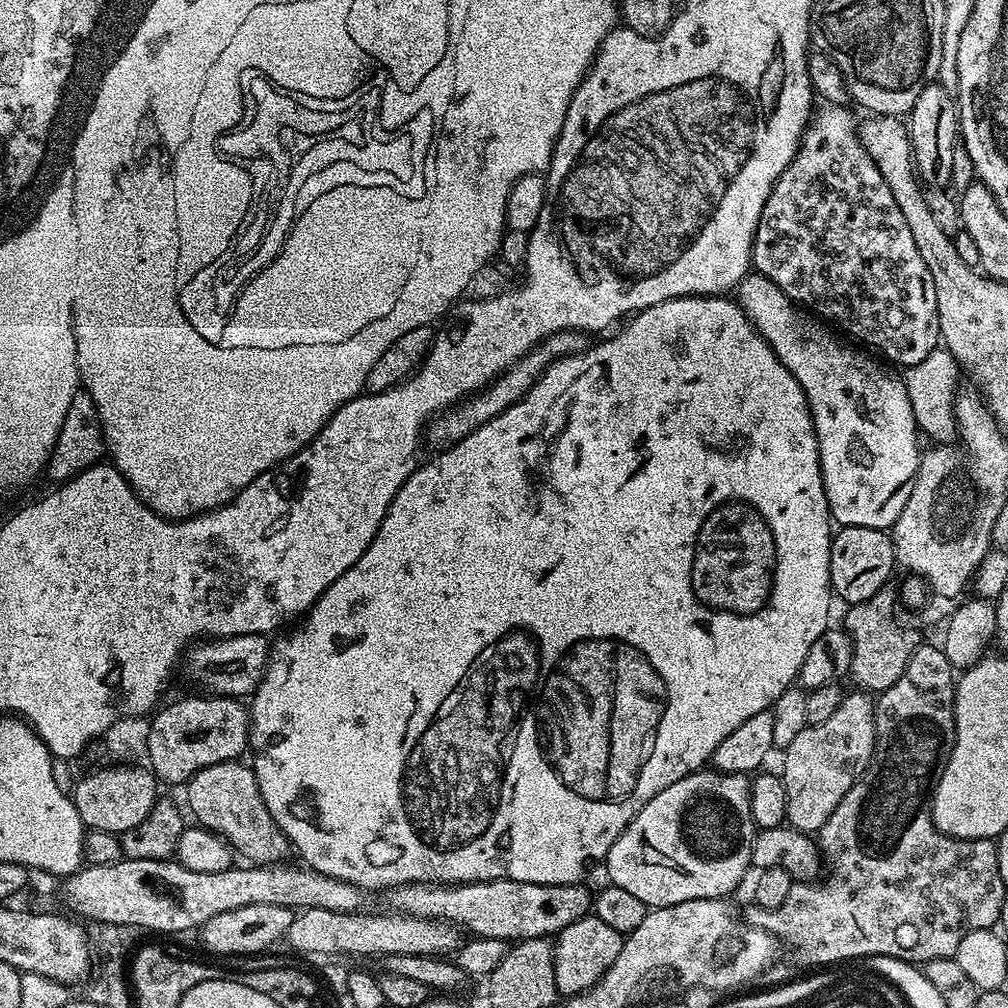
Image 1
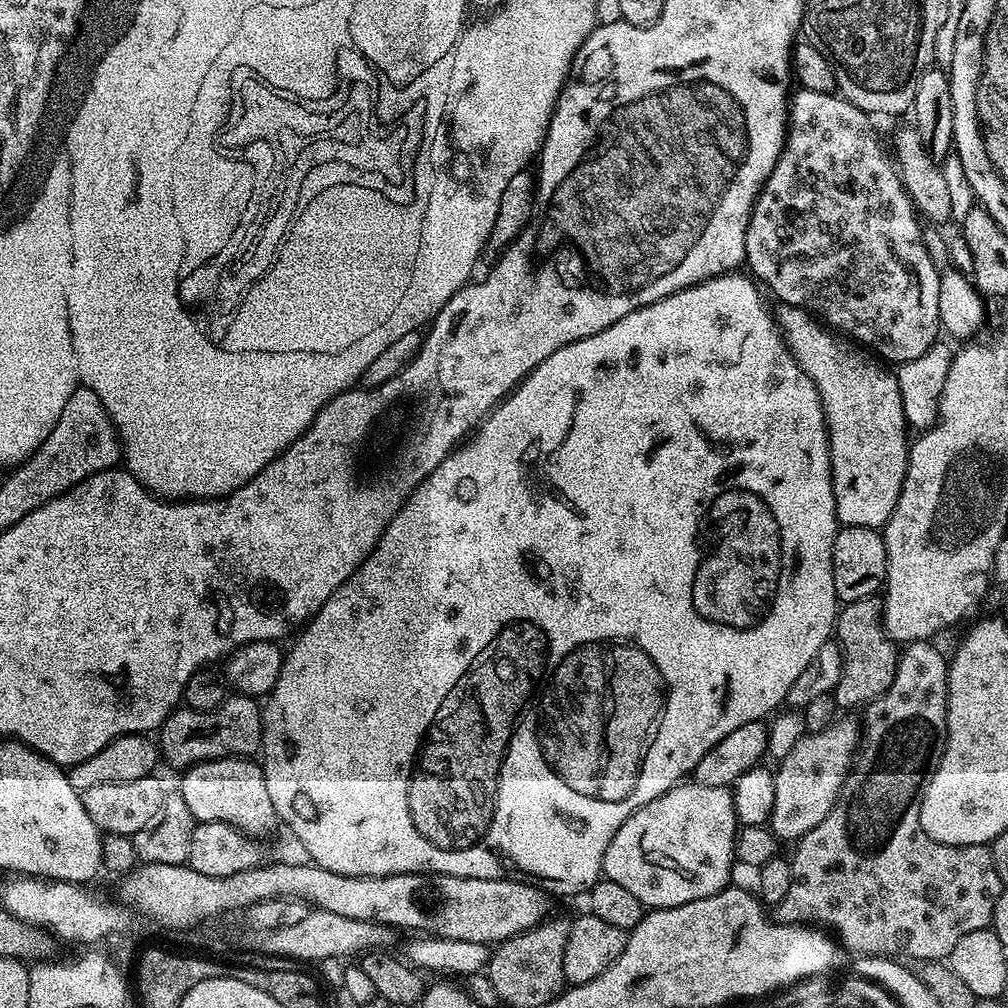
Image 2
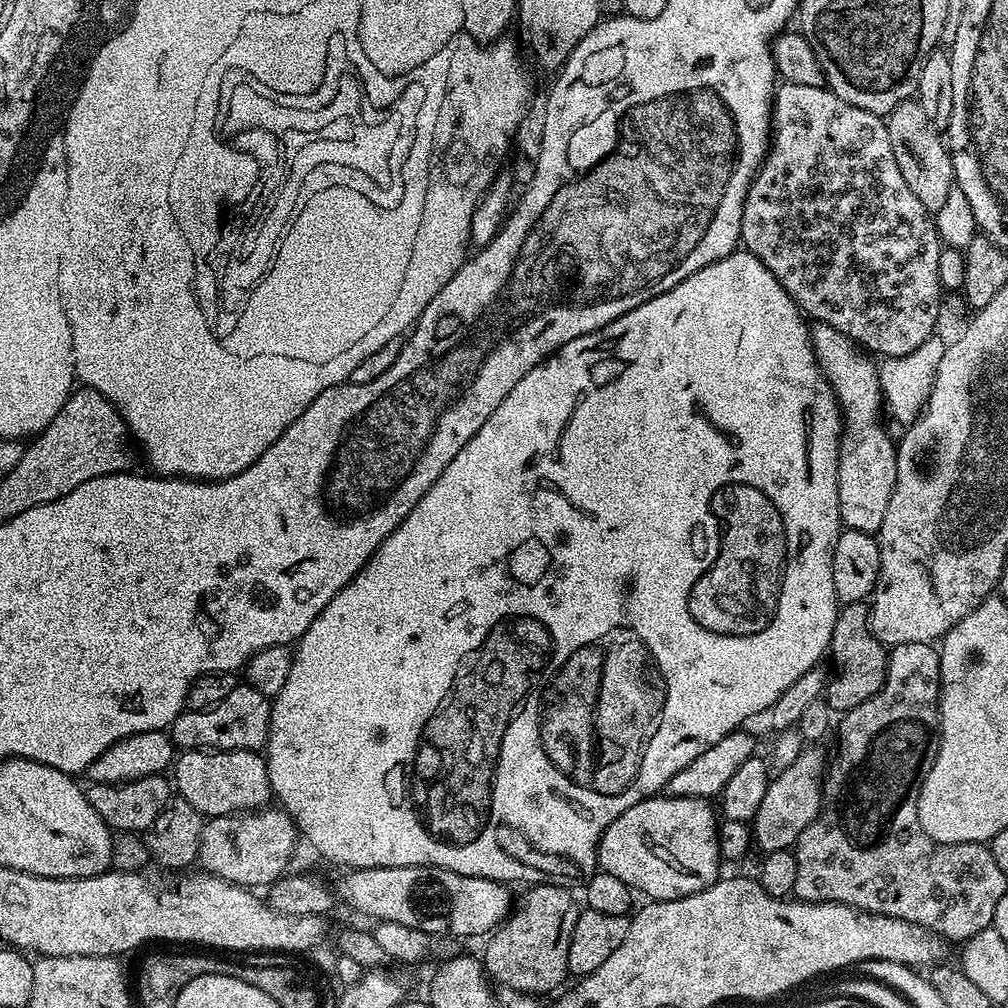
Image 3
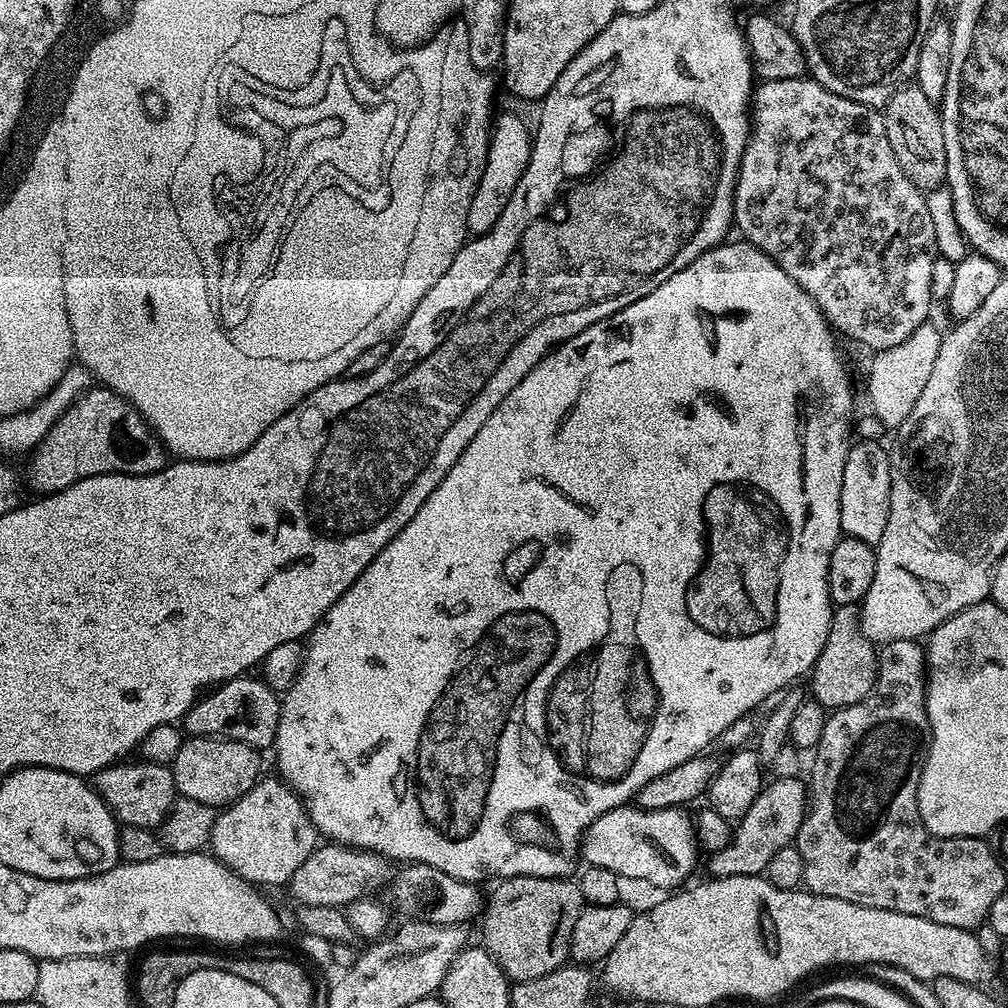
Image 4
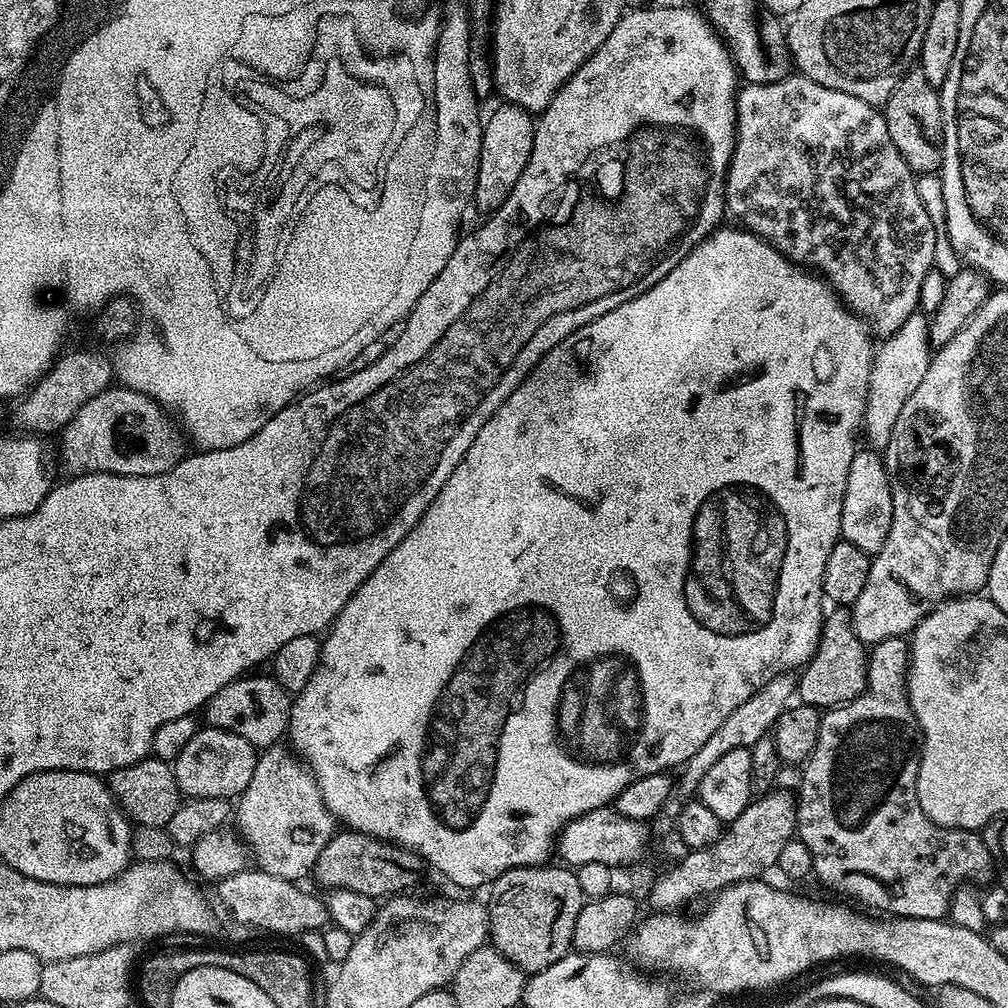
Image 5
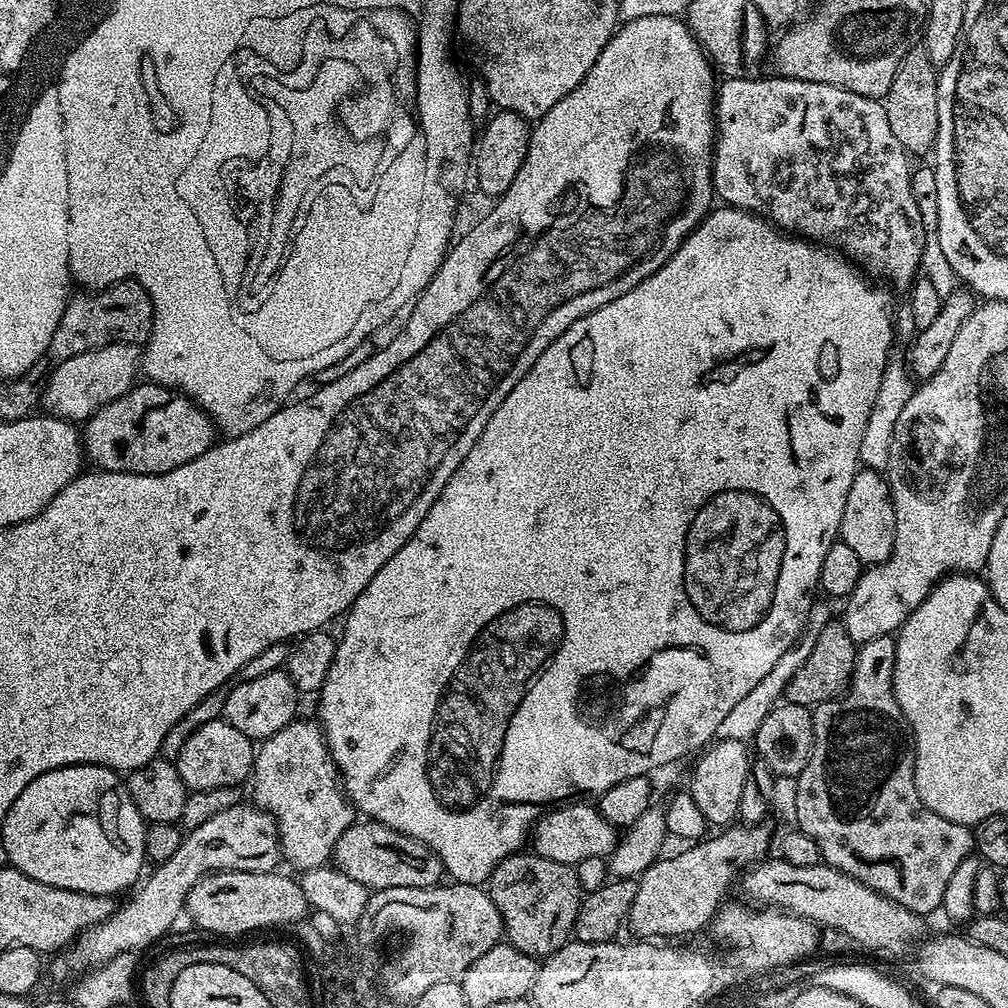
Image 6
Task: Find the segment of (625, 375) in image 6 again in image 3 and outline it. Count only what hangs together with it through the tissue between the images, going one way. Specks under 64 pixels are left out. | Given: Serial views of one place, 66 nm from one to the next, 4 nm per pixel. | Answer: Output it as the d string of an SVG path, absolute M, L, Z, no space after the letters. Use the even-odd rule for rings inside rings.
M737 250L737 251L734 251L734 252L732 252L732 253L730 253L730 254L729 254L729 256L727 256L727 257L726 257L726 258L722 258L722 259L721 259L721 260L719 260L719 261L718 261L718 262L714 262L714 263L713 263L713 264L711 264L711 265L710 265L710 266L706 266L706 267L705 267L705 268L703 268L703 269L702 269L702 270L698 270L698 271L697 271L697 272L695 272L695 273L694 273L694 274L690 274L690 278L686 278L686 279L685 279L685 280L683 280L683 281L682 281L682 282L678 282L678 286L674 286L674 287L673 287L673 288L671 288L671 289L670 289L670 290L666 290L666 291L665 291L665 292L663 292L663 293L662 293L662 294L658 294L658 295L657 295L657 296L655 296L655 297L654 297L654 298L650 298L650 302L642 302L642 306L638 306L638 307L637 307L637 308L635 308L635 309L634 309L634 310L630 310L630 311L629 311L629 312L627 312L627 313L626 313L626 314L622 314L622 315L621 315L621 316L619 316L619 318L618 318L618 319L617 319L617 320L615 320L615 321L614 321L614 322L610 322L610 323L609 323L609 324L607 324L607 325L606 325L606 326L602 326L602 327L601 327L601 328L599 328L599 329L598 329L598 330L594 330L594 331L593 331L593 332L591 332L591 333L590 333L590 334L582 334L582 338L574 338L574 342L566 342L566 343L565 343L565 344L564 344L564 345L562 345L562 346L561 346L561 348L559 348L559 350L557 350L557 352L554 352L554 353L552 353L552 355L551 355L551 356L547 356L547 358L545 358L545 359L544 359L544 361L542 361L542 363L540 363L540 364L539 364L539 365L538 365L538 366L534 366L534 370L530 370L530 374L526 374L526 378L522 378L522 382L518 382L518 386L514 386L514 390L510 390L510 394L506 394L506 398L502 398L502 402L501 402L501 403L500 403L500 405L499 405L499 406L498 406L498 410L494 410L494 414L490 414L490 418L486 418L486 422L482 422L482 430L478 430L478 431L477 431L477 432L476 432L476 433L475 433L475 434L474 434L474 438L470 438L470 442L466 442L466 446L462 446L462 450L458 450L458 454L454 454L454 462L450 462L450 466L446 466L446 470L442 470L442 474L441 474L441 475L440 475L440 477L439 477L439 478L438 478L438 482L434 482L434 486L430 486L430 490L426 490L426 494L422 494L422 498L421 498L421 499L420 499L420 501L419 501L419 502L418 502L418 506L414 506L414 510L410 510L410 514L406 514L406 518L405 518L405 519L404 519L404 521L403 521L403 522L402 522L402 523L400 523L400 525L399 525L399 526L398 526L398 527L396 527L396 528L395 528L395 530L394 530L394 531L392 531L392 533L391 533L391 534L389 534L389 536L388 536L388 537L387 537L387 538L386 538L386 539L384 539L384 540L383 540L383 542L382 542L382 543L381 543L381 544L380 544L380 545L378 545L378 546L377 546L377 548L376 548L376 549L375 549L375 550L374 550L374 554L373 554L373 555L372 555L372 556L369 556L369 557L368 557L368 561L366 561L366 562L365 562L365 564L364 564L364 565L363 565L363 566L361 566L361 567L360 567L360 571L359 571L359 572L357 572L357 573L356 573L356 575L355 575L355 576L353 576L353 578L352 578L352 581L350 581L350 582L349 582L349 583L348 583L348 584L347 584L347 585L346 585L346 586L342 586L342 590L338 590L338 594L334 594L334 598L330 598L330 602L329 602L329 603L328 603L328 605L326 605L326 607L325 607L325 608L324 608L324 609L323 609L323 610L322 610L322 614L318 614L318 618L314 618L314 622L310 622L310 626L309 626L309 627L308 627L308 629L307 629L307 630L306 630L306 634L305 634L305 635L304 635L304 636L302 636L302 637L300 637L300 639L299 639L299 641L298 641L298 643L297 643L297 644L296 644L296 645L295 645L295 648L294 648L294 651L293 651L293 653L292 653L292 665L291 665L291 666L290 666L290 674L286 674L286 686L282 686L282 687L281 687L281 688L280 688L280 693L278 693L278 695L276 695L276 697L275 697L275 698L274 698L274 699L273 699L273 700L272 700L272 701L271 701L271 705L272 705L272 713L271 713L271 714L270 714L270 726L269 726L269 727L268 727L268 742L267 742L267 745L266 745L266 759L267 759L267 761L268 761L268 787L269 787L269 789L270 789L270 792L271 792L271 795L272 795L272 796L273 796L273 797L275 797L275 799L276 799L276 796L277 796L277 798L278 798L278 799L280 799L280 800L277 800L277 801L278 801L278 804L279 804L279 807L281 807L281 808L283 808L283 809L284 809L284 811L285 811L285 812L287 812L287 813L288 813L288 815L289 815L289 816L291 816L291 817L292 817L292 821L294 821L294 822L295 822L295 824L296 824L296 826L297 826L297 829L298 829L298 832L299 832L299 835L300 835L300 836L301 836L301 837L303 837L303 839L304 839L304 836L305 836L305 838L306 838L306 839L308 839L308 840L309 840L309 842L310 842L310 843L312 843L312 844L313 844L313 846L314 846L314 847L316 847L316 848L317 848L317 850L318 850L318 851L320 851L320 852L321 852L321 854L322 854L322 855L324 855L324 856L325 856L325 858L326 858L326 859L328 859L328 860L333 860L333 862L334 862L334 863L336 863L336 864L345 864L345 865L344 865L344 866L343 866L343 867L344 867L344 868L345 868L345 869L348 869L348 870L351 870L351 869L354 869L354 868L389 868L389 867L390 867L390 866L426 866L426 867L427 867L427 868L445 868L445 869L446 869L446 870L450 870L450 871L451 871L451 872L453 872L453 873L454 873L454 874L462 874L462 875L463 875L463 876L473 876L473 877L474 877L474 878L486 878L486 879L487 879L487 880L499 880L499 881L501 881L501 882L513 882L513 881L512 881L512 880L521 880L521 882L522 882L522 883L524 883L524 886L531 886L531 885L533 885L533 884L542 884L542 883L545 883L545 882L551 882L551 883L553 883L553 884L564 884L564 883L565 883L565 882L569 882L569 881L568 881L568 880L580 880L580 881L579 881L579 882L587 882L587 880L588 880L588 879L589 879L589 878L591 878L591 877L592 877L592 876L594 876L594 875L596 875L596 873L597 873L597 871L598 871L598 849L599 849L599 847L600 847L600 839L601 839L601 838L602 838L602 834L603 834L603 833L604 833L604 831L605 831L605 830L607 830L607 829L608 829L608 827L609 827L609 826L610 826L610 822L614 822L614 818L618 818L618 817L619 817L619 816L621 816L621 814L622 814L622 813L623 813L623 812L625 812L625 811L626 811L626 810L630 810L630 806L634 806L634 805L635 805L635 804L637 804L637 803L638 803L638 802L642 802L642 801L643 801L643 800L647 800L647 799L649 799L649 798L651 798L651 797L653 797L653 796L655 796L655 795L657 795L657 793L659 793L659 792L660 792L660 791L661 791L661 790L664 790L664 789L667 789L667 786L668 786L668 783L669 783L669 782L670 782L670 778L674 778L674 774L678 774L678 770L682 770L682 766L690 766L690 762L694 762L694 758L698 758L698 754L702 754L702 753L703 753L703 752L704 752L704 751L705 751L705 750L710 750L710 746L714 746L714 742L718 742L718 741L719 741L719 740L720 740L720 739L722 739L722 737L724 737L724 736L725 736L725 735L726 735L726 734L730 734L730 733L731 733L731 732L735 732L735 731L737 731L737 730L740 730L740 729L743 729L743 728L744 728L744 727L745 727L745 725L747 725L747 724L744 724L744 723L746 723L746 722L747 722L747 720L748 720L748 719L750 719L750 718L751 718L751 716L756 716L756 715L758 715L758 714L759 714L759 712L761 712L761 714L764 714L764 713L767 713L767 712L768 712L768 711L769 711L769 710L770 710L770 709L771 709L771 708L772 708L772 707L773 707L773 706L774 706L774 702L778 702L778 698L779 698L779 697L780 697L780 695L781 695L781 694L782 694L782 690L786 690L786 686L794 686L794 682L798 682L798 678L802 678L802 674L806 674L806 670L810 670L810 669L811 669L811 668L815 668L815 667L817 667L817 665L819 665L819 664L820 664L820 663L821 663L821 661L823 661L823 660L820 660L820 659L822 659L822 658L823 658L823 656L824 656L824 659L825 659L825 656L826 656L826 653L827 653L827 652L828 652L828 651L829 651L829 648L830 648L830 645L831 645L831 642L832 642L832 635L833 635L833 634L834 634L834 622L835 622L835 621L836 621L836 614L837 614L837 611L838 611L838 601L837 601L837 599L836 599L836 591L835 591L835 590L834 590L834 578L833 578L833 577L832 577L832 555L833 555L833 554L834 554L834 546L835 546L835 545L836 545L836 543L837 543L837 542L838 542L838 538L839 538L839 537L840 537L840 534L841 534L841 531L842 531L842 525L841 525L841 522L840 522L840 503L839 503L839 502L838 502L838 458L839 458L839 457L840 457L840 437L841 437L841 435L842 435L842 413L841 413L841 410L840 410L840 401L839 401L839 400L837 400L837 399L836 399L836 392L835 392L835 391L834 391L834 390L833 390L833 389L832 389L832 387L831 387L831 386L830 386L830 382L829 382L829 381L828 381L828 380L827 380L827 378L826 378L826 377L825 377L825 376L824 376L824 372L823 372L823 370L821 370L821 368L820 368L820 362L819 362L819 360L817 360L817 359L816 359L816 354L815 354L815 352L813 352L813 350L812 350L812 333L811 333L811 331L810 331L810 324L809 324L809 321L808 321L808 320L807 320L807 319L806 319L806 317L805 317L805 315L804 315L804 313L803 313L803 312L801 312L801 310L800 310L800 307L799 307L799 306L797 306L797 304L796 304L796 303L794 303L794 302L793 302L793 301L792 301L792 299L791 299L791 298L790 298L790 294L789 294L789 293L788 293L788 291L787 291L787 290L785 290L785 288L783 288L783 287L782 287L782 286L781 286L781 285L780 285L780 283L779 283L779 282L778 282L778 278L774 278L774 274L770 274L770 270L766 270L766 266L762 266L762 262L761 262L761 261L760 261L760 260L759 260L759 259L758 259L758 258L754 258L754 254L750 254L750 253L749 253L749 252L747 252L747 251L746 251L746 250Z

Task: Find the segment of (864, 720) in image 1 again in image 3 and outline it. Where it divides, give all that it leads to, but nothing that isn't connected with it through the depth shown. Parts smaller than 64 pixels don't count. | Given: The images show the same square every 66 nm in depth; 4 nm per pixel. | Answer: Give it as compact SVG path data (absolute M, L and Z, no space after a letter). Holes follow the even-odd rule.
M805 746L798 758L795 759L786 769L777 771L769 779L768 789L762 798L762 806L758 806L758 814L750 821L752 829L752 839L755 847L761 848L761 853L767 854L774 850L789 850L795 845L796 839L818 818L822 811L822 781L826 775L826 756L820 746Z

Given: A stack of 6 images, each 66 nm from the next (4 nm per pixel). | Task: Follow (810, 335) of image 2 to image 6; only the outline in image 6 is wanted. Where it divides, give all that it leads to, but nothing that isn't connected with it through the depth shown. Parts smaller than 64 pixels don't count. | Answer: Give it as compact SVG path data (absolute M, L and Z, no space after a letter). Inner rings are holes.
M872 470L857 471L854 482L850 486L850 494L846 494L846 510L842 514L839 539L864 565L884 564L892 559L894 546L894 510L892 494L888 490L888 481L883 475Z

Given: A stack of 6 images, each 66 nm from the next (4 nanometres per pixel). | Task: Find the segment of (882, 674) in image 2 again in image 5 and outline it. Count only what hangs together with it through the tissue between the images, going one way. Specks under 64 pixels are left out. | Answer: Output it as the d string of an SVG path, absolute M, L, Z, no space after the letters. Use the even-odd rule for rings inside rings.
M844 606L833 607L825 615L824 624L820 628L816 653L808 659L799 673L799 703L809 704L821 710L836 708L839 704L849 704L855 696L864 692L864 673L867 671L868 653L858 634L854 634L851 611Z

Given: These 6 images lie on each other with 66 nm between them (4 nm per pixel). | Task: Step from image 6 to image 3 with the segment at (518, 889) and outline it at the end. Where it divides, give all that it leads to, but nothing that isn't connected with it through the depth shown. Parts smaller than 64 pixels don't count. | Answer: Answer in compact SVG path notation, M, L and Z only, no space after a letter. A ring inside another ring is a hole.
M551 882L531 885L525 891L528 893L515 901L515 911L487 937L482 963L497 985L531 994L555 993L559 984L569 979L570 934L574 934L574 922L578 922L582 908L566 889L564 884Z

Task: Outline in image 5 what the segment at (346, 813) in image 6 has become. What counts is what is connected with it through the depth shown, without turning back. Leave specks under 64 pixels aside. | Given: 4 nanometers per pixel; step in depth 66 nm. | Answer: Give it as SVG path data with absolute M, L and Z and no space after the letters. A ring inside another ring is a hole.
M288 746L265 748L257 755L254 778L235 801L234 824L235 820L255 863L257 860L263 871L293 882L303 881L303 876L315 869L318 854L338 828L311 768Z

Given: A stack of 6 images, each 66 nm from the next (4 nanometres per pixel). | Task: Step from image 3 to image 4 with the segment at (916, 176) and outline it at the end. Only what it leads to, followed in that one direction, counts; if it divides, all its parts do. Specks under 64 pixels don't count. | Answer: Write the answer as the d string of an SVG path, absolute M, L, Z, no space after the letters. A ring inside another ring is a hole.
M915 86L899 88L882 109L886 138L890 138L890 150L902 166L902 174L914 182L921 190L936 190L947 181L946 174L946 138L942 134L940 109L937 101L926 98L922 90Z

